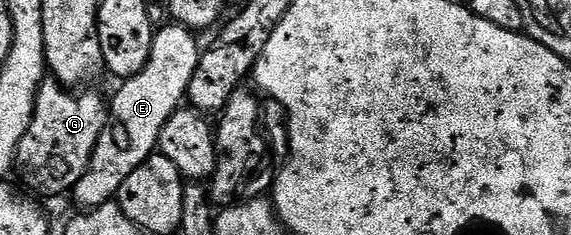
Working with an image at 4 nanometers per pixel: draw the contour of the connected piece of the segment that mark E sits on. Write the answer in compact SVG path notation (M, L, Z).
M168 23L157 28L146 67L142 67L138 75L127 78L112 101L110 97L110 112L102 135L98 135L98 143L82 179L78 179L76 186L70 190L70 197L81 205L81 210L91 211L99 205L109 204L124 180L157 152L162 127L166 125L166 119L185 104L190 79L200 62L202 45L196 42L196 37L197 34L185 25Z

